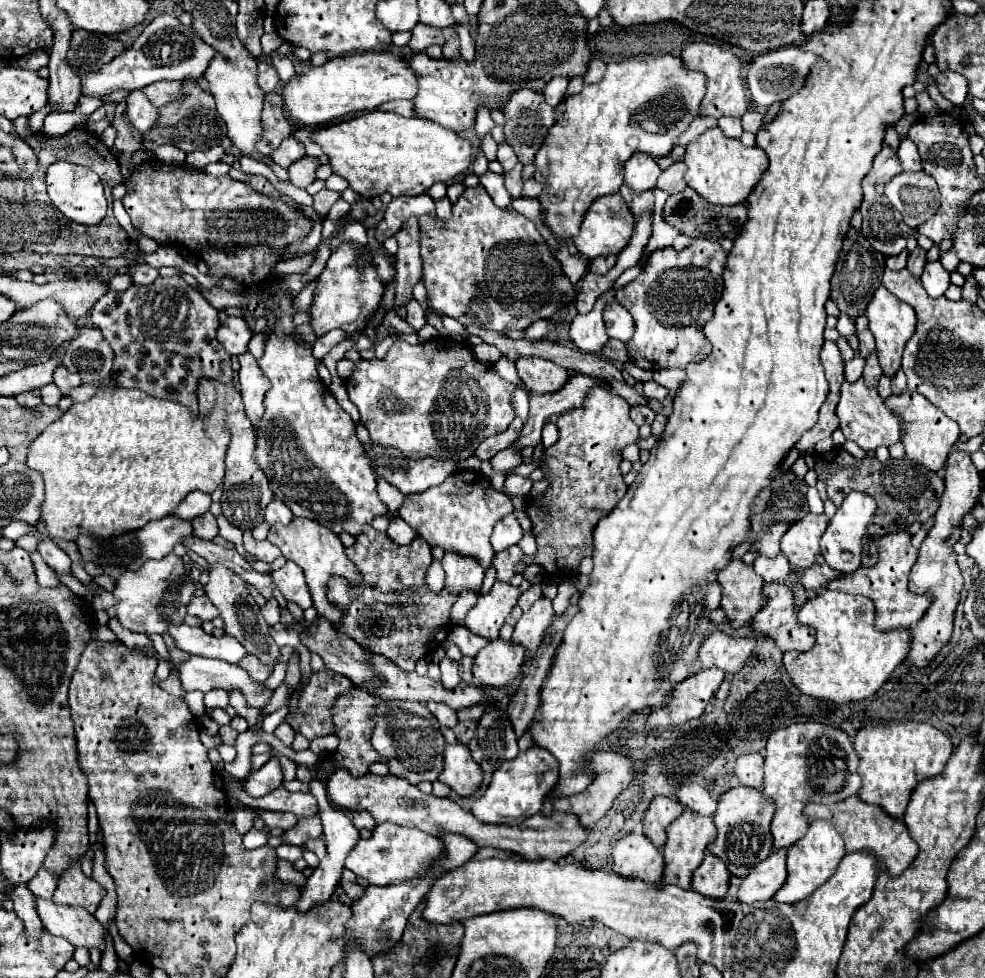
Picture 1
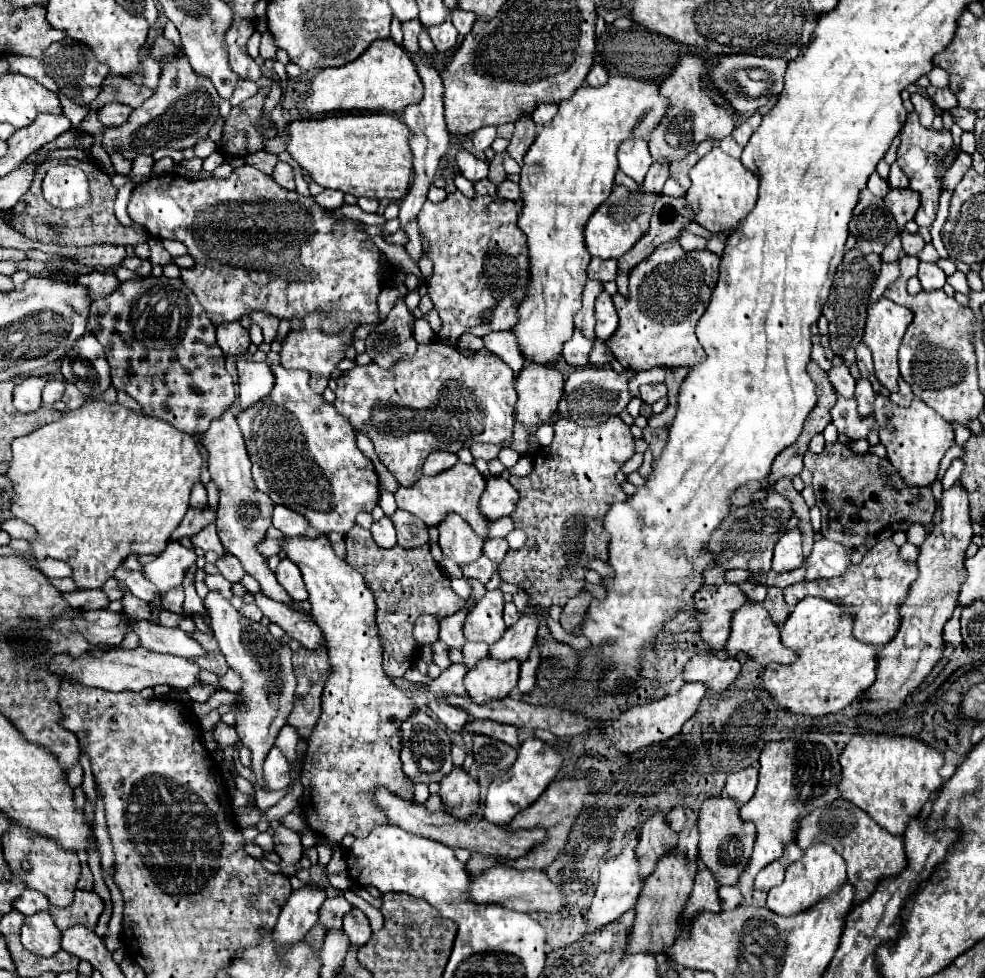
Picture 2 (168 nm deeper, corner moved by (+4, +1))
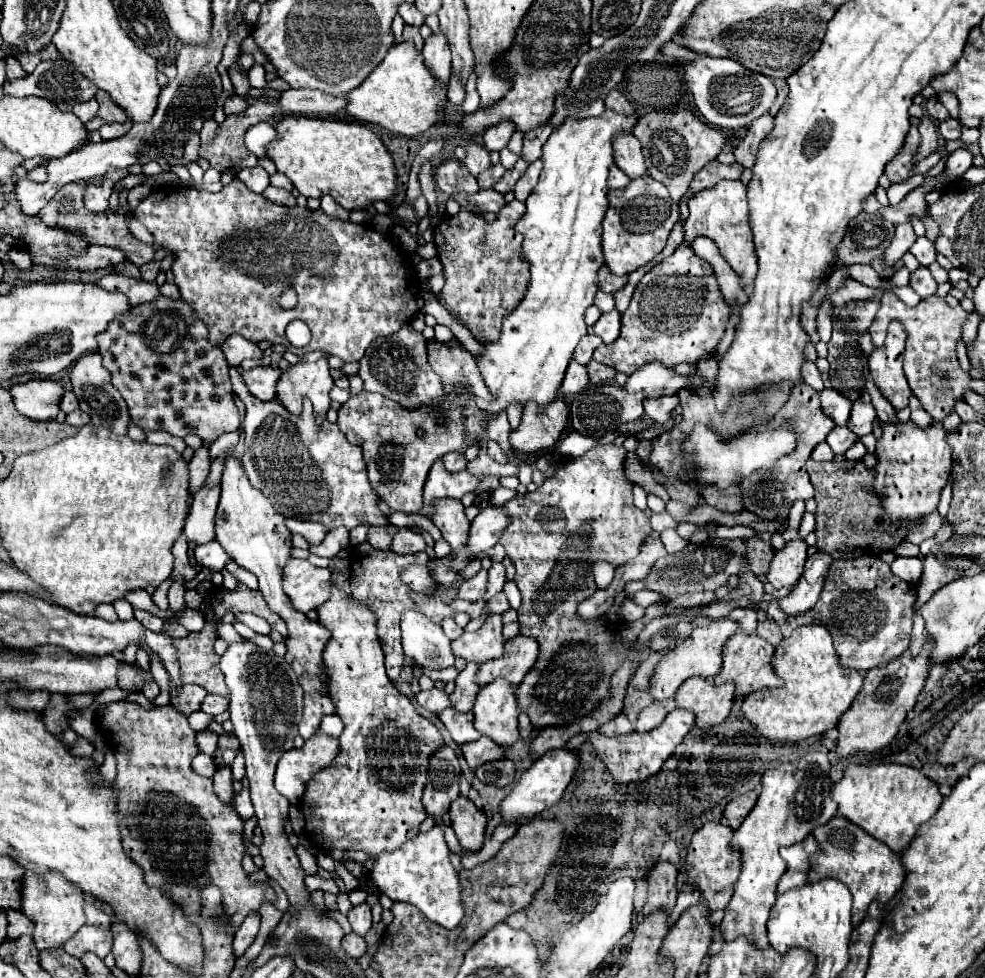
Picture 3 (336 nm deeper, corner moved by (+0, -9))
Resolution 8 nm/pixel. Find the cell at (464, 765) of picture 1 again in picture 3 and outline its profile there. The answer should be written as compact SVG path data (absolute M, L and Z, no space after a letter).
M458 796L450 804L450 822L466 852L476 852L484 844L484 828L486 828L486 814L474 806L472 800Z

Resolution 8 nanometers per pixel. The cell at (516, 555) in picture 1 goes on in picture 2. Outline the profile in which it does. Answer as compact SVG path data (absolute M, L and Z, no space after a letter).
M480 556L474 564L466 564L466 568L462 568L462 574L464 578L476 578L480 580L482 584L486 584L492 576L492 572L498 570L498 564L490 562L486 556Z

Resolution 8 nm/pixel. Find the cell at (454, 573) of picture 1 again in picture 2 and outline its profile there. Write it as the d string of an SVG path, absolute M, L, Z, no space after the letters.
M446 516L446 520L438 524L438 530L440 548L446 558L452 558L462 566L482 556L484 540L478 540L478 536L474 536L474 530L470 530L470 524L466 524L462 516Z

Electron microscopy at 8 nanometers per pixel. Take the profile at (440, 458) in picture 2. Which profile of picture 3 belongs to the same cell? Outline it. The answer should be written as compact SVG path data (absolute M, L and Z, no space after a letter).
M446 454L446 456L442 456L442 462L444 462L444 468L446 468L448 472L460 472L460 470L464 470L466 464L468 464L462 454Z

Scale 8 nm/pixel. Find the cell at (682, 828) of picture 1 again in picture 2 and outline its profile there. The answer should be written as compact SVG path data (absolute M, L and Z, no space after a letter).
M678 852L668 854L658 862L654 874L646 878L638 904L634 908L636 920L628 934L628 944L624 948L626 954L638 954L638 952L650 952L654 956L666 954L666 948L670 944L674 944L674 936L678 932L678 920L680 920L684 904L692 892L696 870L698 870L698 862L682 860Z

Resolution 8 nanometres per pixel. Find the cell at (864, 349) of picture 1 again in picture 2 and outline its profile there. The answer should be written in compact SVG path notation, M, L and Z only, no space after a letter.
M860 344L860 346L856 348L856 364L858 364L858 368L860 368L860 374L866 376L866 378L870 380L872 388L874 388L876 394L878 394L878 390L880 390L880 382L878 382L878 378L874 376L874 366L872 366L870 350L868 350L864 344Z

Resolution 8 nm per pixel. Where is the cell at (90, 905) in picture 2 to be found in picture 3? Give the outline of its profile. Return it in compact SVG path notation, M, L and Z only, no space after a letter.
M84 906L84 912L86 912L86 924L64 944L64 950L74 958L80 958L84 952L94 952L96 956L104 958L112 950L112 930L110 930L112 916L94 906Z

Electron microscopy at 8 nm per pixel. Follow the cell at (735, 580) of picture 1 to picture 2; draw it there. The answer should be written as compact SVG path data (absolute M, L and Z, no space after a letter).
M712 584L702 586L694 594L694 610L702 616L696 616L700 626L700 638L708 650L720 652L730 636L732 614L746 602L746 596L736 584Z

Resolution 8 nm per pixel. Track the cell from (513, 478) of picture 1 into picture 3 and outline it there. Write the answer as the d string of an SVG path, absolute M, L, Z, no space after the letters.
M492 504L484 506L470 526L470 550L466 550L466 554L452 554L454 558L452 570L454 572L462 570L468 558L474 558L480 552L490 550L500 540L500 534L506 530L508 524L510 516L502 506L492 506Z

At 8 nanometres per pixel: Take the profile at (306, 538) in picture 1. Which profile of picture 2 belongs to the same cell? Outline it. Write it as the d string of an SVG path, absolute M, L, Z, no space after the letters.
M306 536L284 538L282 550L286 550L288 558L300 568L304 576L304 584L310 594L308 602L312 604L310 616L320 626L322 636L326 636L326 650L330 658L330 672L322 694L322 714L312 730L312 736L308 738L308 750L304 758L304 796L300 810L308 828L318 836L326 836L334 842L340 842L346 834L362 838L368 836L376 826L388 824L386 812L374 804L376 788L386 788L394 796L414 802L414 782L410 782L410 778L402 772L400 762L400 726L416 712L416 702L398 690L398 686L382 670L382 644L376 628L376 602L370 588L362 580L362 574L334 554L326 536L320 536L316 540L310 540Z

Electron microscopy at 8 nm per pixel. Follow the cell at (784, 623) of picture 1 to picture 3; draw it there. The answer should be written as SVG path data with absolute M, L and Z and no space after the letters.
M736 632L724 646L724 666L722 670L714 676L714 684L724 684L724 682L734 682L736 684L736 694L746 696L754 690L760 688L772 688L772 686L782 686L782 678L774 672L772 666L772 656L774 656L774 646L764 640L758 634L744 634Z

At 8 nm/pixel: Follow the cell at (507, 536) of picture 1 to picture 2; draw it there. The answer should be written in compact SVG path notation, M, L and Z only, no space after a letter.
M496 538L496 540L486 540L482 552L484 552L484 556L488 556L492 562L500 564L500 562L504 560L508 548L510 548L510 546L508 546L506 538Z

